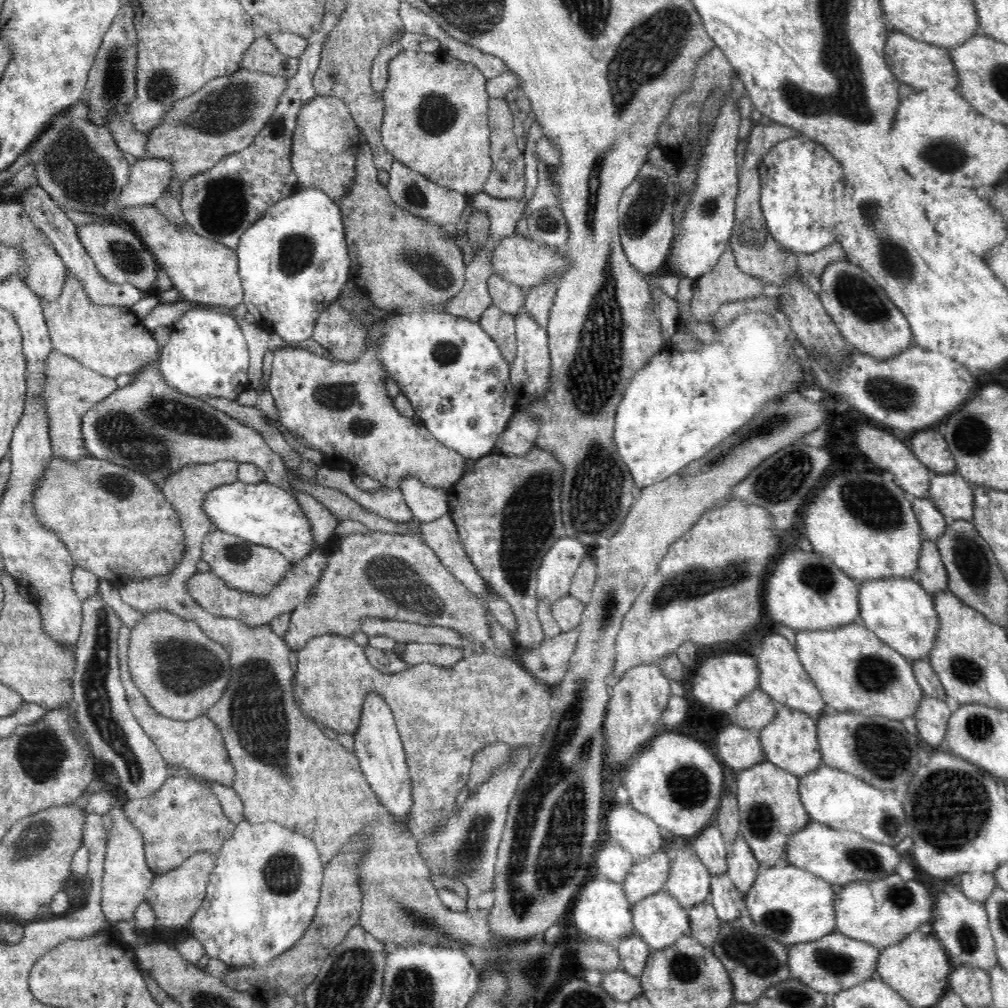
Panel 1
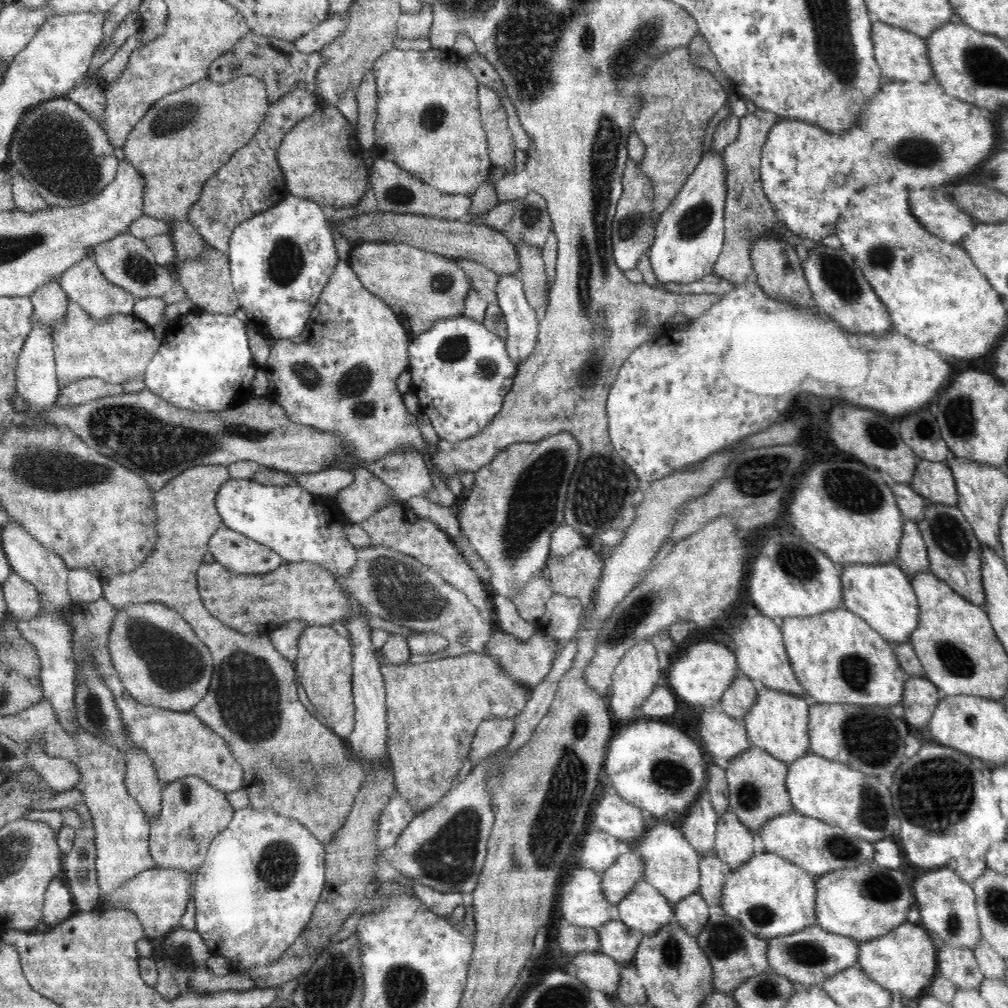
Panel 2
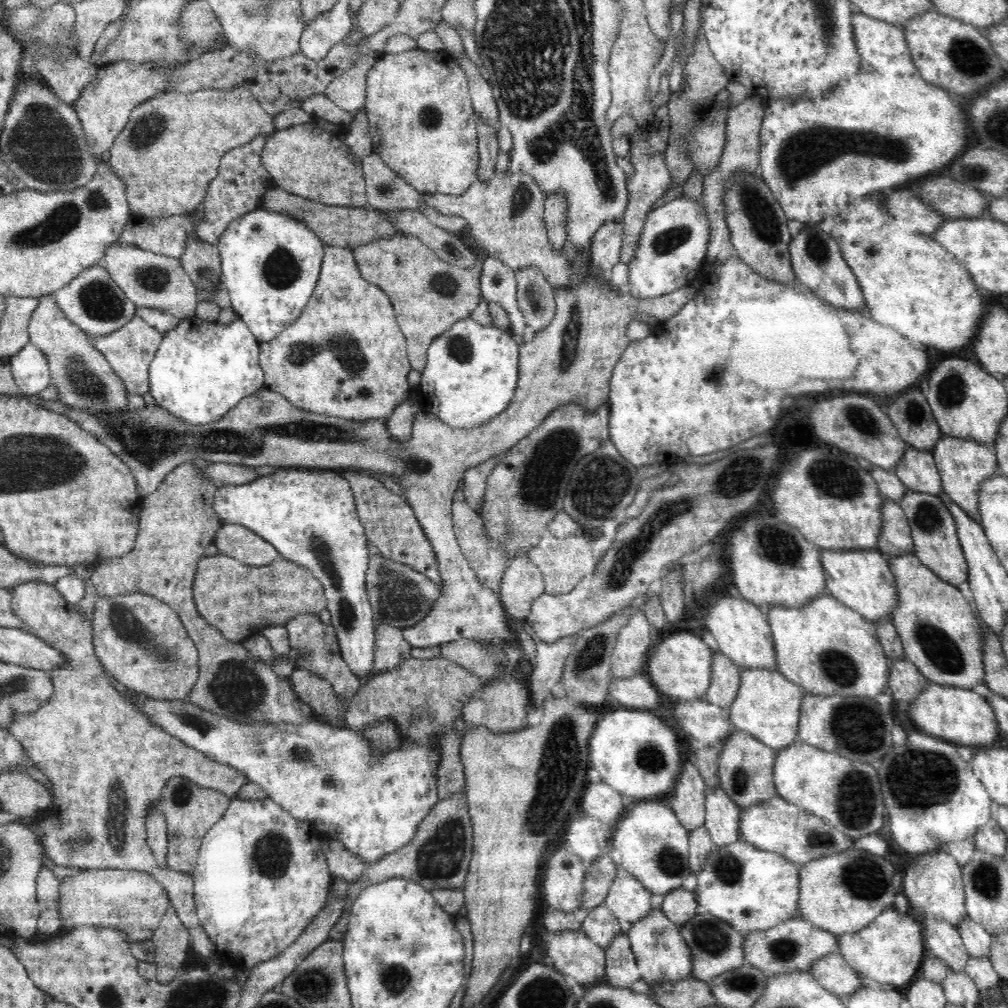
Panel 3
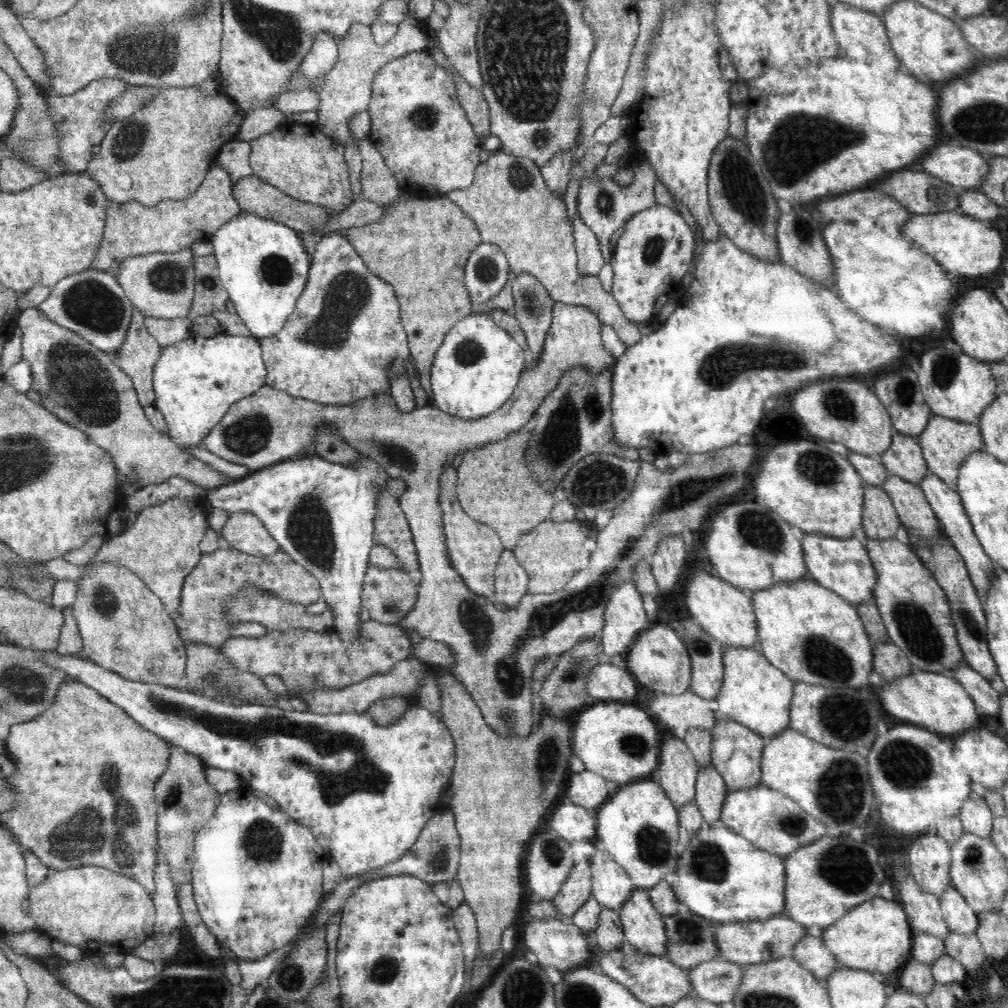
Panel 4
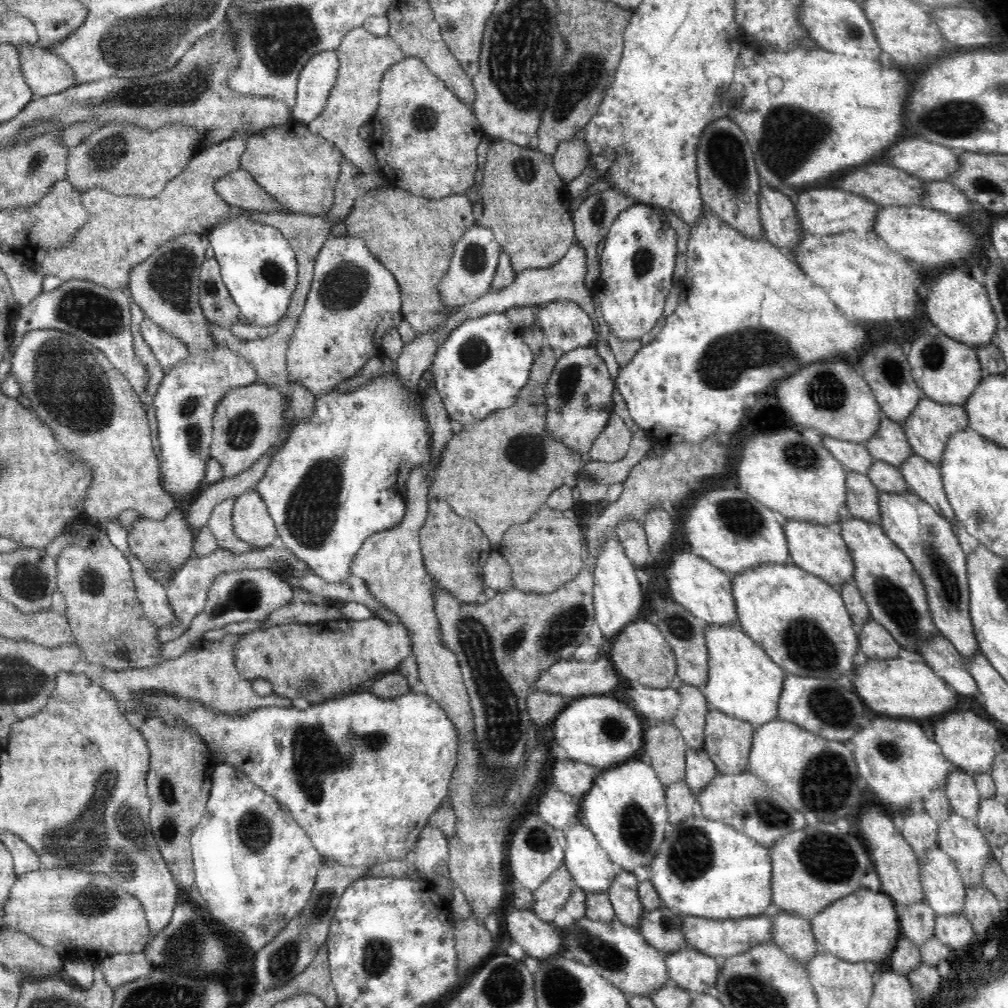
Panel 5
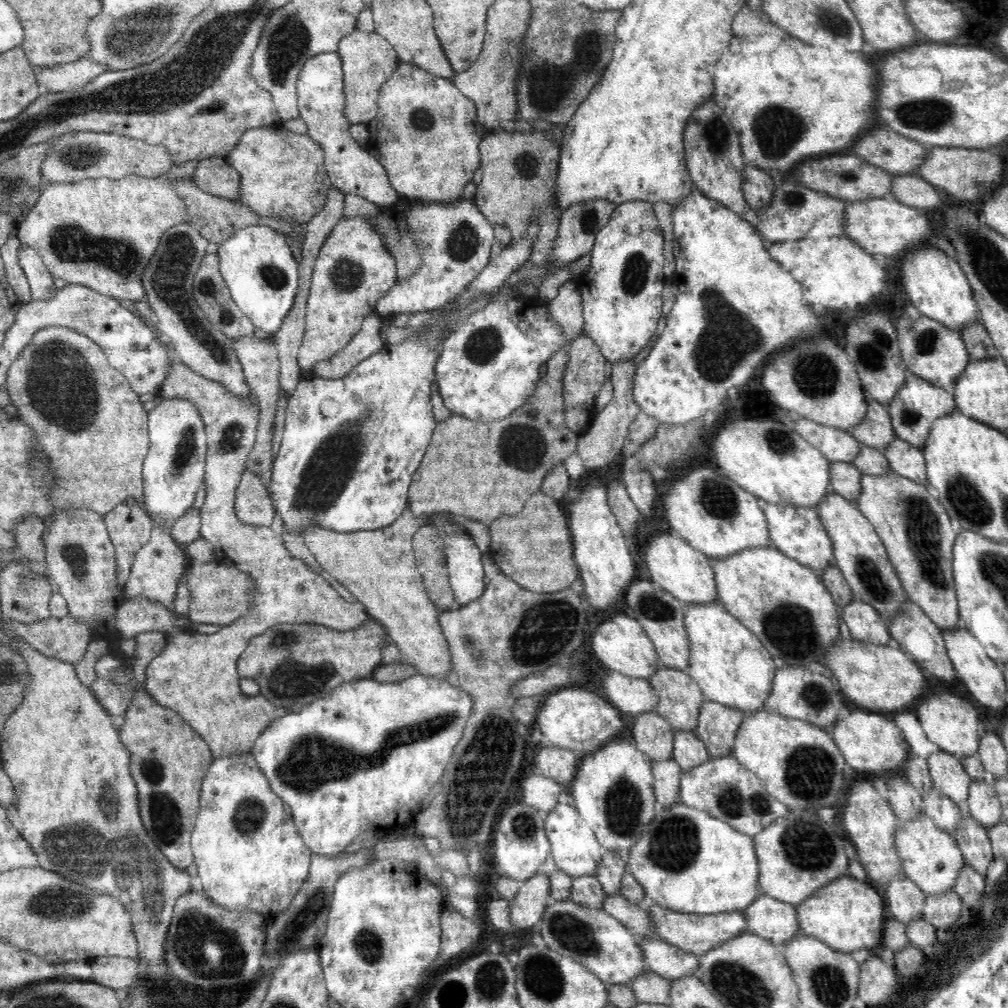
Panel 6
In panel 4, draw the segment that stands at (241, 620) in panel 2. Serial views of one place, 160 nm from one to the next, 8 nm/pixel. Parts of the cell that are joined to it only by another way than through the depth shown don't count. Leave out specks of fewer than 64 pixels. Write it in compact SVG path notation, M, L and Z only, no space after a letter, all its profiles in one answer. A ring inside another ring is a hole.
M230 547L203 554L200 559L184 580L180 594L180 617L174 618L176 629L184 642L198 641L220 649L230 638L230 632L240 623L224 617L224 602L236 598L236 594L246 584L277 596L280 600L291 600L305 607L320 600L321 586L317 578L294 562L284 550L279 549L272 556L258 558Z

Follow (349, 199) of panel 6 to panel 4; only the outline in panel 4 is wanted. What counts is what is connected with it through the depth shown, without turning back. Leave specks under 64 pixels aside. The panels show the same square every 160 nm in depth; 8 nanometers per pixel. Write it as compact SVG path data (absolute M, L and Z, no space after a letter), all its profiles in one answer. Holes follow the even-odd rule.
M404 192L392 202L382 205L386 215L379 222L368 226L358 226L344 230L343 234L351 242L354 250L364 259L367 269L378 278L387 282L396 292L402 325L407 333L409 352L420 374L421 386L428 396L428 404L433 404L431 391L432 364L446 334L462 319L473 314L470 294L464 284L464 269L468 256L481 244L481 234L476 222L445 195L434 197L411 196L404 198ZM452 464L444 466L444 472L440 476L440 508L444 513L444 533L446 533L446 547L453 568L464 579L466 586L478 596L496 602L494 598L494 571L498 567L500 556L505 548L500 536L487 524L475 521L460 505L456 496L456 468Z

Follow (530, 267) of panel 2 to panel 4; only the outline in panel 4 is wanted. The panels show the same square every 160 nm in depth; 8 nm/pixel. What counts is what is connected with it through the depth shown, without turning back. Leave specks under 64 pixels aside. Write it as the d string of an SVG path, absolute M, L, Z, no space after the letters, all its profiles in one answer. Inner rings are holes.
M520 273L511 280L515 306L512 314L526 333L529 361L534 364L544 352L544 341L553 320L553 305L548 290L534 275Z

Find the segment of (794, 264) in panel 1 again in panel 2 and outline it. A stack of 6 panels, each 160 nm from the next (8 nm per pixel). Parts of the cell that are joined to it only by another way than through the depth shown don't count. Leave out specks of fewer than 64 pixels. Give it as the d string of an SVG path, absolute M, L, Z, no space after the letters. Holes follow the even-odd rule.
M757 108L752 114L748 113L739 120L739 133L737 139L726 146L722 151L724 169L726 169L726 206L724 206L725 238L722 252L712 274L725 278L733 285L740 285L740 282L758 283L756 269L752 265L750 250L756 238L762 234L770 234L772 230L782 232L782 240L791 244L794 248L798 246L798 237L790 230L784 232L784 226L768 226L766 222L772 220L768 216L774 216L775 211L770 210L771 203L766 198L760 176L761 152L768 132L774 124L778 124L779 116L773 112Z

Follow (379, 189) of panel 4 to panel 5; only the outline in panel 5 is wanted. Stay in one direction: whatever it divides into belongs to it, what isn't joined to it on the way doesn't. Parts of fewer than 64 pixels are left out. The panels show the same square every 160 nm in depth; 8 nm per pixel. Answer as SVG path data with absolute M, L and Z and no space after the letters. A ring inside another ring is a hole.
M364 27L352 29L342 38L340 46L335 50L339 58L339 71L336 84L332 88L324 110L307 127L310 132L333 142L343 156L351 160L363 174L378 172L382 177L382 165L371 149L372 143L362 139L358 134L364 122L372 120L379 107L379 93L384 71L393 64L404 60L404 51L390 36L370 34Z

